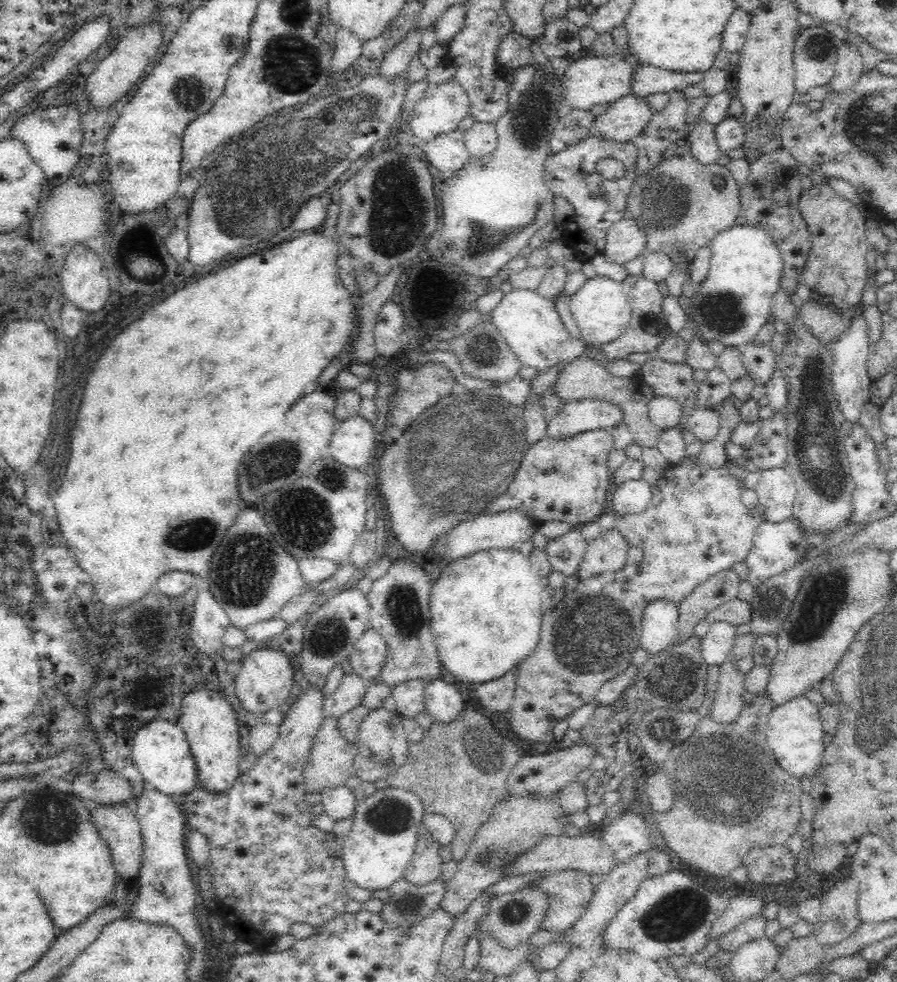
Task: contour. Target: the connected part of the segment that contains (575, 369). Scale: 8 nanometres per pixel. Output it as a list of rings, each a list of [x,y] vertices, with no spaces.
[[[580,358],[566,363],[552,388],[562,397],[562,404],[574,400],[608,400],[622,409],[622,422],[630,429],[633,442],[642,448],[656,447],[662,428],[651,423],[648,416],[648,402],[655,397],[654,387],[644,381],[640,373],[630,378],[616,377],[597,359]]]

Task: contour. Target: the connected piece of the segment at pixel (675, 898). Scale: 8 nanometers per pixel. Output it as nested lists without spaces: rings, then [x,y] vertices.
[[[677,866],[662,875],[646,878],[640,883],[635,895],[621,906],[616,916],[609,922],[602,934],[603,947],[608,951],[631,952],[648,960],[662,960],[673,954],[690,957],[708,944],[708,931],[726,910],[732,898],[729,893],[727,889],[722,893],[706,889],[678,870]]]

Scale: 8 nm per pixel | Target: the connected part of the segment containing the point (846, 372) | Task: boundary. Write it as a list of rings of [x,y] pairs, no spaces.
[[[856,309],[849,316],[848,330],[828,347],[833,353],[834,364],[832,364],[831,384],[834,387],[837,403],[844,418],[848,422],[858,423],[862,406],[869,402],[870,389],[873,383],[867,373],[867,356],[869,353],[869,342],[867,339],[867,326],[864,317]]]

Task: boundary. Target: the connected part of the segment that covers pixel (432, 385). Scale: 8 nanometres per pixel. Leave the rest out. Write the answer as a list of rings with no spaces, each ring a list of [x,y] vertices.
[[[424,363],[414,371],[410,386],[398,392],[400,401],[394,404],[392,418],[400,430],[406,430],[424,409],[438,404],[440,399],[452,393],[456,384],[454,375],[444,363]]]

